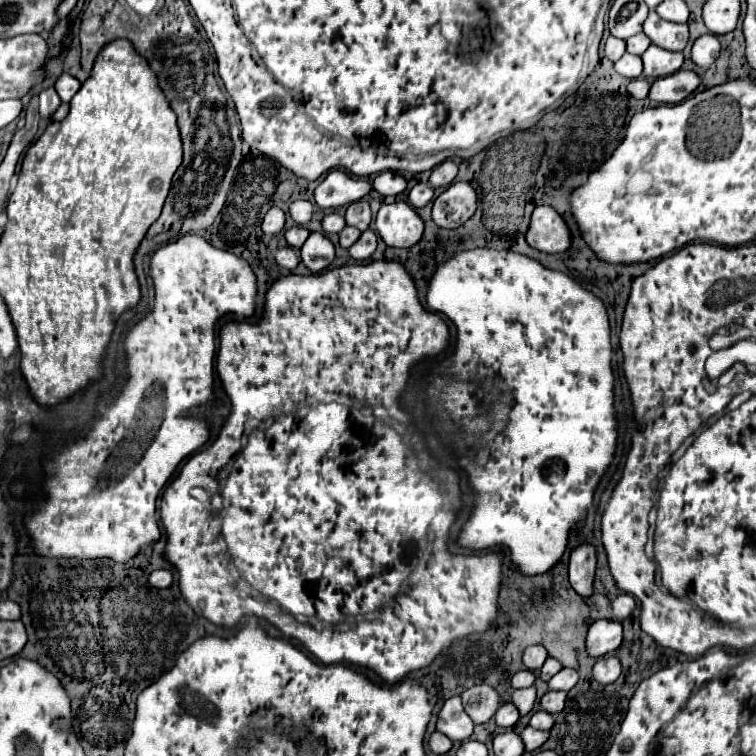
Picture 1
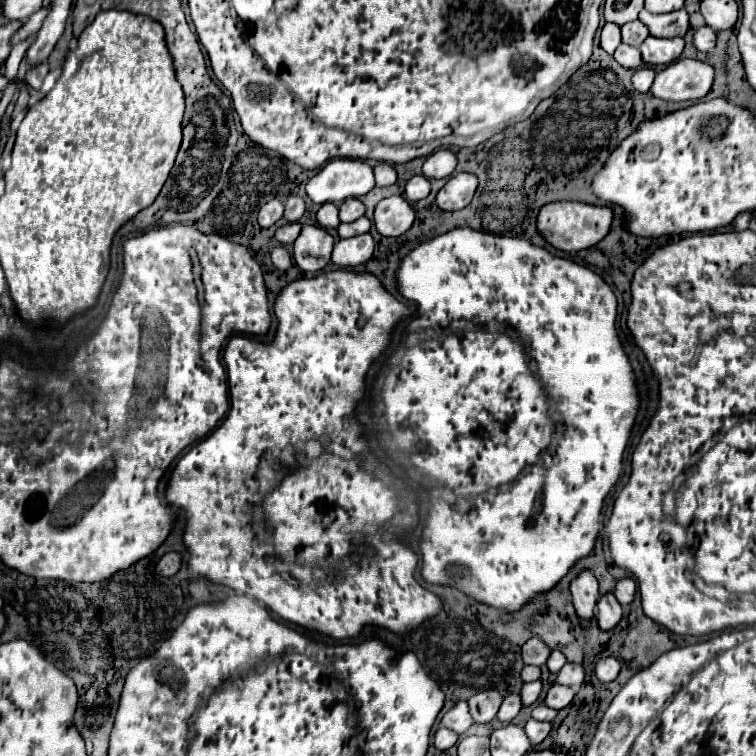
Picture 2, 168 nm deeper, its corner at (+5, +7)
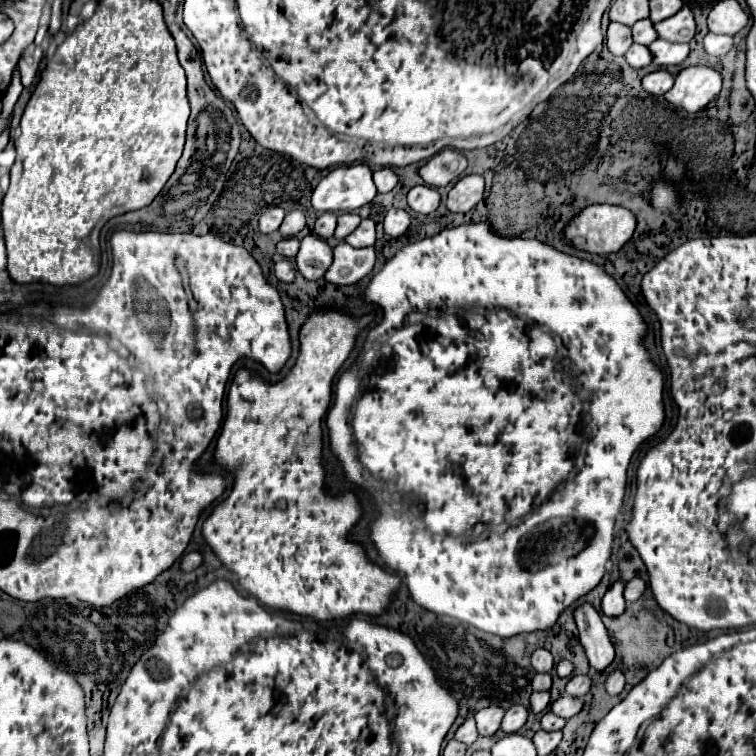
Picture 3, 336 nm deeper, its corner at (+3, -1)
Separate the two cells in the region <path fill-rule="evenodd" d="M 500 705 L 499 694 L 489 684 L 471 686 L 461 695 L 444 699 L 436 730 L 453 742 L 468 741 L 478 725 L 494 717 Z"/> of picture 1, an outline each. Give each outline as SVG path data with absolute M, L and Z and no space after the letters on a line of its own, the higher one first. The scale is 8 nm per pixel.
M489 684L471 686L460 697L465 713L477 726L490 721L501 705L499 694Z
M460 695L444 699L438 715L436 730L445 734L453 742L468 741L477 727L465 713Z

